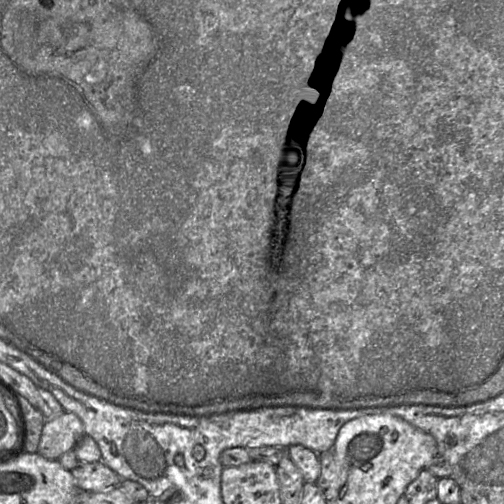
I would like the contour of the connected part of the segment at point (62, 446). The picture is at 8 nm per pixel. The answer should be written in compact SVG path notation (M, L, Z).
M72 412L46 419L39 443L38 453L49 460L58 460L62 454L74 449L84 436L80 418Z

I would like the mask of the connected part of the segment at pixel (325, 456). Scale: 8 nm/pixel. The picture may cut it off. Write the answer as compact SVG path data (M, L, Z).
M333 450L319 454L321 474L315 483L322 491L325 499L335 501L346 486L347 471Z

